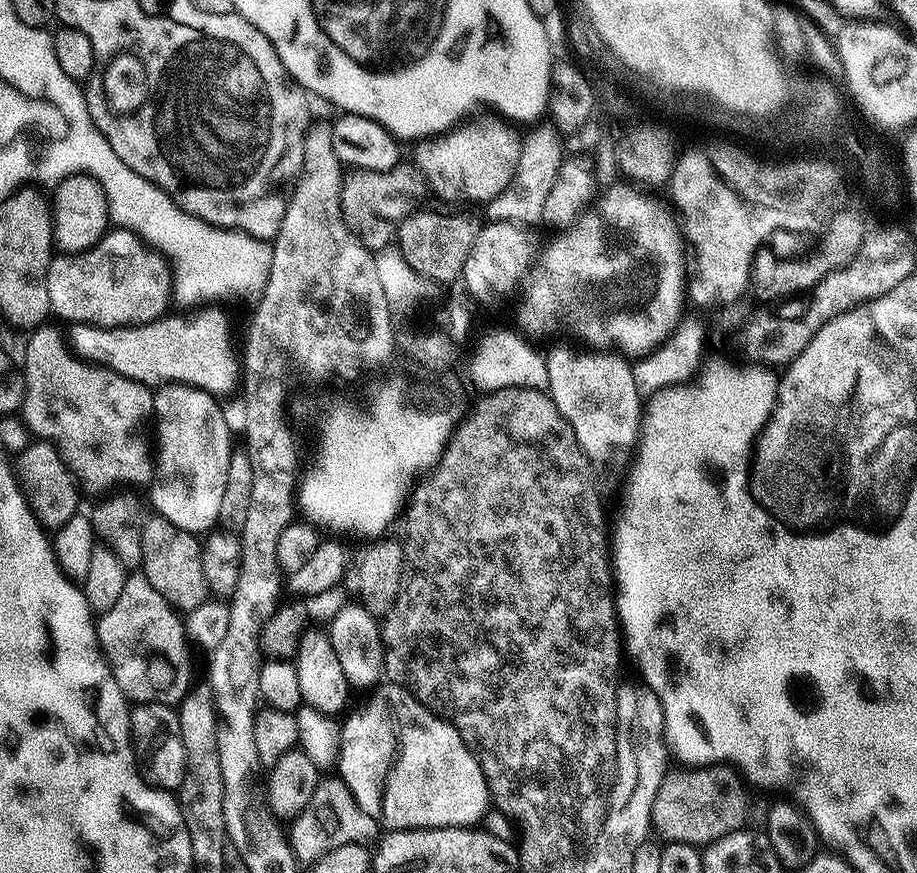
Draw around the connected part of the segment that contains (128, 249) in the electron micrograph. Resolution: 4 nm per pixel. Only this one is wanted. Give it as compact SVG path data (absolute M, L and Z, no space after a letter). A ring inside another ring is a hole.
M113 227L93 248L85 252L53 255L46 274L46 290L50 294L50 312L61 316L64 322L93 324L99 328L125 328L131 324L145 324L159 320L169 311L170 265L159 252L148 247L143 240L127 228Z

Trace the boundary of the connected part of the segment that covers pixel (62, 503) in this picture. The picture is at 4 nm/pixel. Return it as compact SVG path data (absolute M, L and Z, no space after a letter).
M39 438L33 439L32 444L15 457L14 471L24 497L28 499L30 510L35 514L41 528L61 528L63 524L70 522L72 516L77 515L79 508L76 507L80 504L81 493L78 491L76 478L53 444Z

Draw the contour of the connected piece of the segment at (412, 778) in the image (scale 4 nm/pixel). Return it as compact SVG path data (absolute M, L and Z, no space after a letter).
M429 708L421 709L426 730L408 732L405 756L389 785L388 820L393 832L476 826L490 808L488 787L476 755L465 746L457 728L441 716L428 720L431 715Z

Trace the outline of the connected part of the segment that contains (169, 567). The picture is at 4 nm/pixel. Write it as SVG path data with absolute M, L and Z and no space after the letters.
M149 515L142 530L142 571L144 577L166 598L177 612L187 614L209 599L206 578L202 574L201 541L193 533L174 526L166 518Z

